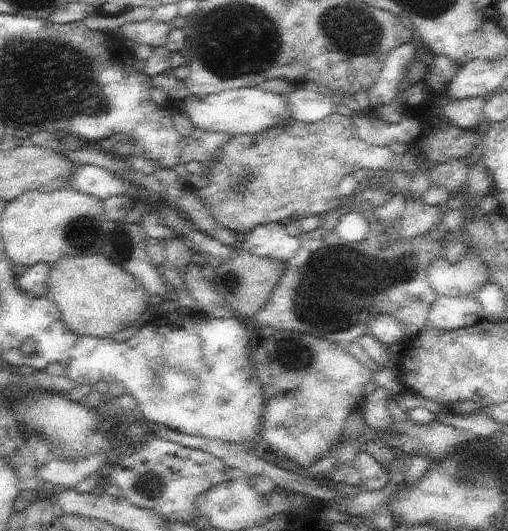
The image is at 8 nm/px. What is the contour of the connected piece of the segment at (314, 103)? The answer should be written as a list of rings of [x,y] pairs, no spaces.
[[[297,87],[286,95],[288,111],[292,118],[304,122],[314,123],[334,113],[336,106],[331,96]]]

